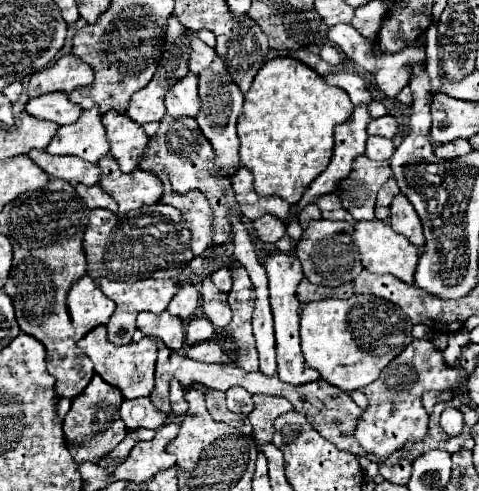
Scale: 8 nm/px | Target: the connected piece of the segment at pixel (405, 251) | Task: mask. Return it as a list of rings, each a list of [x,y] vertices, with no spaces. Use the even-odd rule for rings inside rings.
[[[376,218],[370,222],[356,222],[352,238],[366,270],[374,274],[392,274],[406,284],[414,282],[414,264],[418,264],[418,248],[414,248],[414,244],[410,244],[402,234],[394,232],[388,222]]]

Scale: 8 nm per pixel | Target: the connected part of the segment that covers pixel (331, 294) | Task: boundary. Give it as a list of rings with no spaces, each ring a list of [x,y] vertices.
[[[306,278],[302,280],[300,284],[300,302],[302,304],[308,304],[308,302],[314,302],[314,300],[324,300],[324,298],[350,298],[354,294],[354,284],[348,282],[344,284],[344,290],[342,288],[322,288],[322,286],[314,286],[310,284]]]

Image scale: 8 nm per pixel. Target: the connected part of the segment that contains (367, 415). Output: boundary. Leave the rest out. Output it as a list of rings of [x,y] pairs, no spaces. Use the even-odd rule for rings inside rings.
[[[408,346],[398,358],[394,358],[392,364],[386,366],[386,372],[382,372],[382,376],[374,384],[370,384],[370,388],[364,388],[370,406],[368,410],[364,410],[356,426],[356,440],[366,452],[386,458],[400,450],[406,442],[422,440],[428,428],[428,416],[422,406],[422,394],[426,390],[458,390],[462,386],[460,372],[444,364],[440,350],[430,348],[424,354],[426,356],[416,354],[414,346]]]

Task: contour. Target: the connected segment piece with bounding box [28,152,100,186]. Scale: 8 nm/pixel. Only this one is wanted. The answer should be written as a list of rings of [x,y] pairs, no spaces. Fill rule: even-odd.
[[[30,152],[28,158],[38,164],[50,178],[60,178],[70,184],[94,186],[100,180],[100,168],[96,164],[86,164],[74,156],[50,156],[48,152]]]

